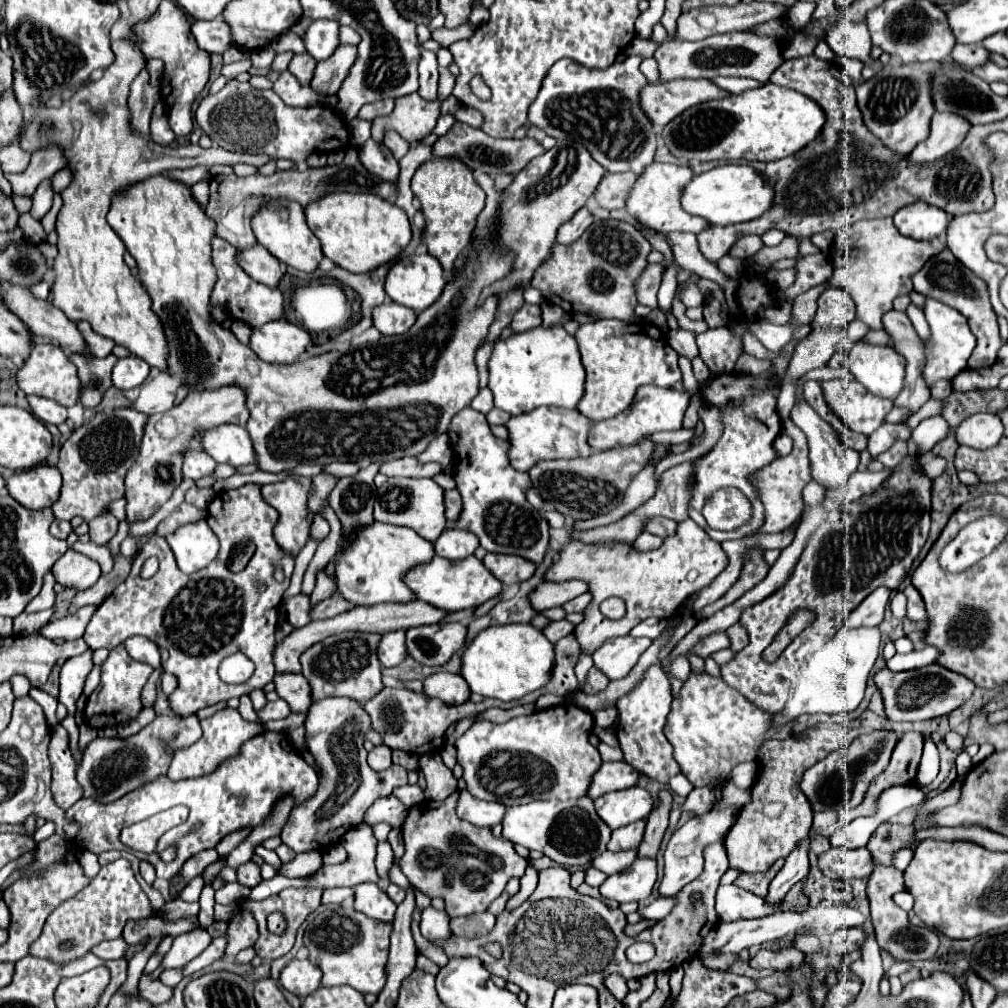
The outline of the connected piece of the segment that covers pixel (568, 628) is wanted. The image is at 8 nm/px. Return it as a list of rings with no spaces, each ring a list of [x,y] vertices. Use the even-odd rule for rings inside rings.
[[[563,619],[563,621],[553,621],[547,629],[543,629],[543,633],[551,643],[557,643],[561,637],[573,633],[573,629],[575,629],[575,625],[569,623],[567,619]]]

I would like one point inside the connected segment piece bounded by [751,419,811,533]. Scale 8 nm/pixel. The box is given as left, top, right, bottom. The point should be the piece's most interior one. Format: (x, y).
(780, 487)

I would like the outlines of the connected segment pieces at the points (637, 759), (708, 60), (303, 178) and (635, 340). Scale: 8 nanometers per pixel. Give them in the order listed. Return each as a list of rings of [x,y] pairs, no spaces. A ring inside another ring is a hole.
[[[661,665],[649,667],[649,673],[645,673],[645,679],[635,687],[635,691],[617,701],[621,723],[621,729],[617,729],[617,739],[621,743],[625,761],[659,783],[669,783],[671,777],[681,773],[681,767],[677,767],[677,761],[673,757],[673,745],[669,745],[663,733],[671,701],[671,681],[661,669]]]
[[[723,33],[711,35],[701,41],[677,41],[667,39],[655,51],[655,61],[659,63],[661,81],[671,81],[679,77],[751,77],[757,81],[767,83],[771,73],[783,63],[781,57],[781,43],[771,37],[759,37],[753,33]]]
[[[349,149],[345,153],[345,159],[341,165],[333,167],[321,167],[321,169],[289,169],[289,171],[275,171],[273,175],[249,175],[249,177],[237,177],[237,175],[215,175],[211,179],[211,199],[205,207],[205,213],[217,223],[217,237],[229,241],[237,249],[249,249],[257,245],[257,239],[253,237],[251,219],[261,205],[265,205],[267,199],[289,199],[297,201],[303,209],[317,201],[319,197],[325,197],[333,191],[357,191],[357,193],[373,193],[379,197],[389,197],[395,189],[393,183],[381,181],[379,177],[365,171],[365,167],[359,161],[359,153],[355,149]]]
[[[599,319],[581,325],[575,339],[587,371],[585,395],[577,409],[591,421],[611,419],[626,411],[641,385],[653,383],[657,387],[673,387],[679,383],[679,355],[669,347],[663,331],[647,321],[625,323],[617,319]]]

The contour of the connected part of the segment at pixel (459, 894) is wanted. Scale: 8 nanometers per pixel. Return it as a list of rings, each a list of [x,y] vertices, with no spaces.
[[[451,793],[445,801],[423,801],[409,807],[407,819],[401,825],[405,855],[401,871],[415,889],[427,897],[441,897],[451,917],[483,913],[503,893],[511,877],[521,877],[527,861],[519,857],[511,841],[497,839],[491,829],[475,827],[461,821],[455,813],[459,793]]]

